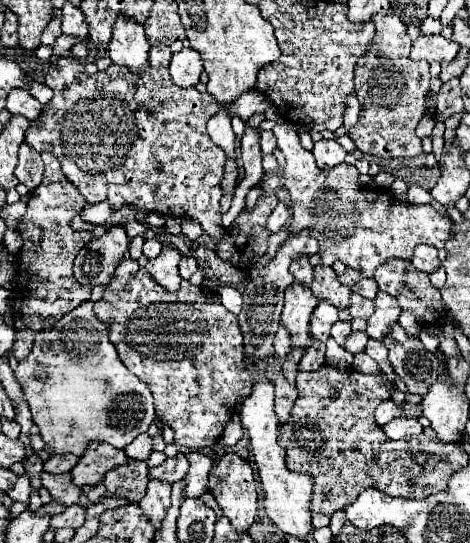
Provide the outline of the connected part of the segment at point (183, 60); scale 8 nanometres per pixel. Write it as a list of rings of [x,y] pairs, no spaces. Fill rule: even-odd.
[[[183,48],[181,52],[173,54],[171,64],[169,64],[169,74],[171,74],[173,84],[181,88],[195,86],[199,82],[201,72],[203,72],[201,56],[193,48]]]

